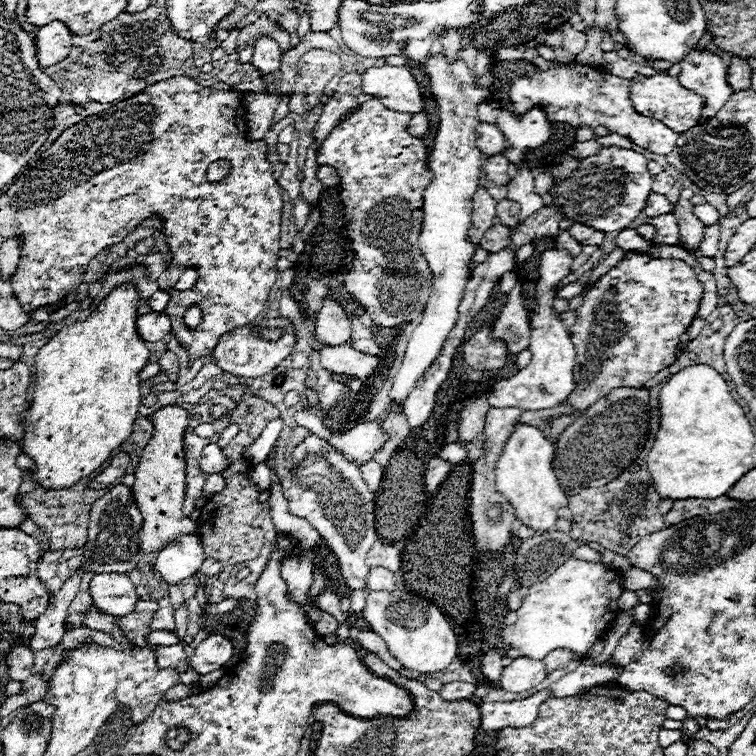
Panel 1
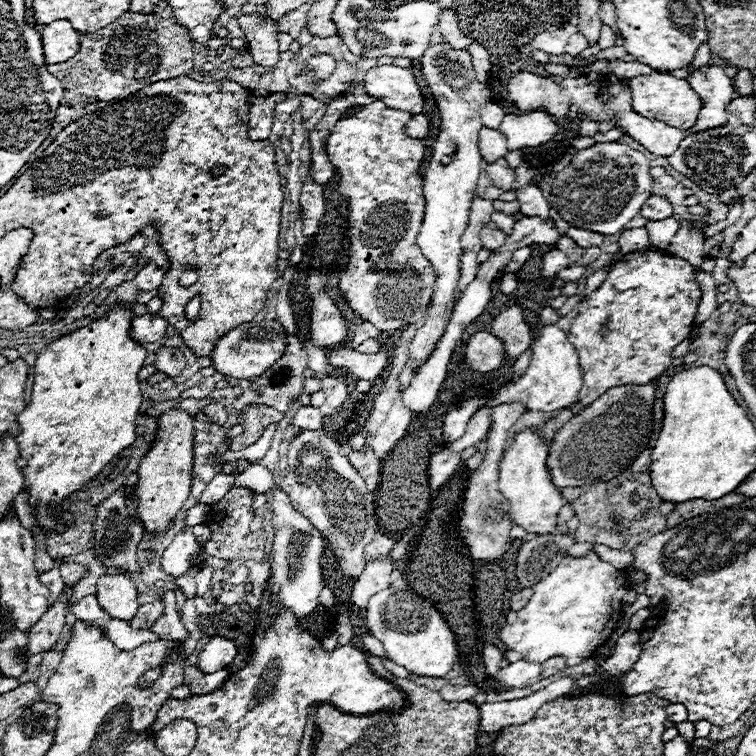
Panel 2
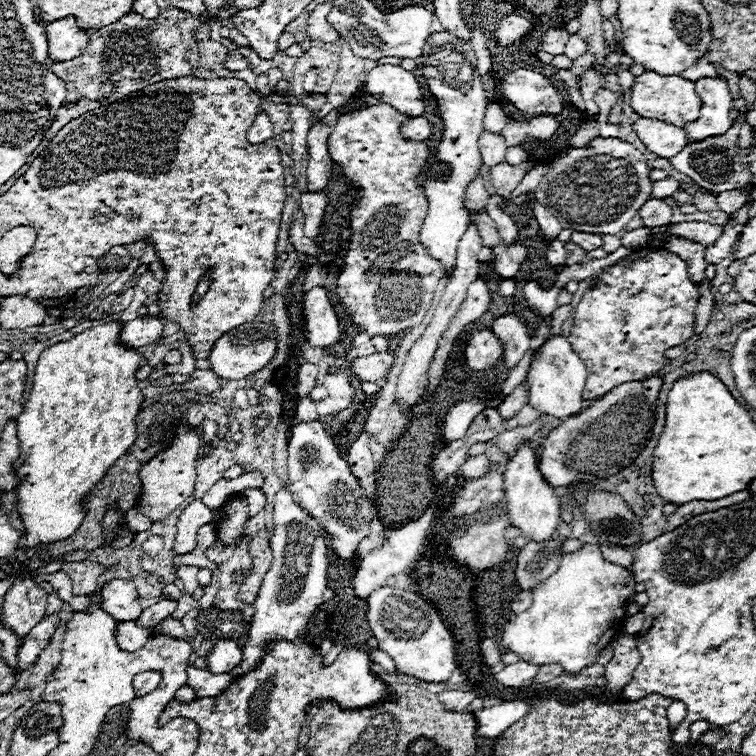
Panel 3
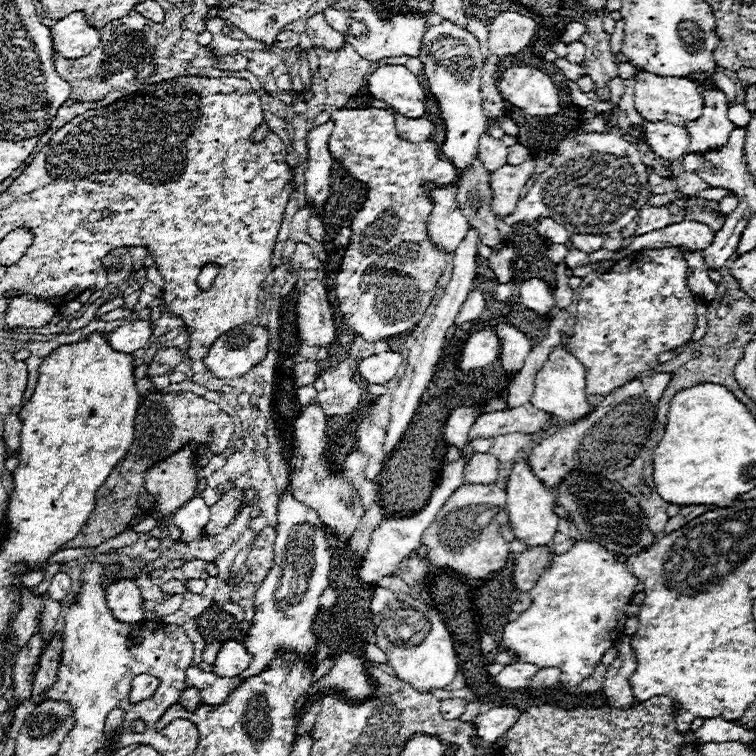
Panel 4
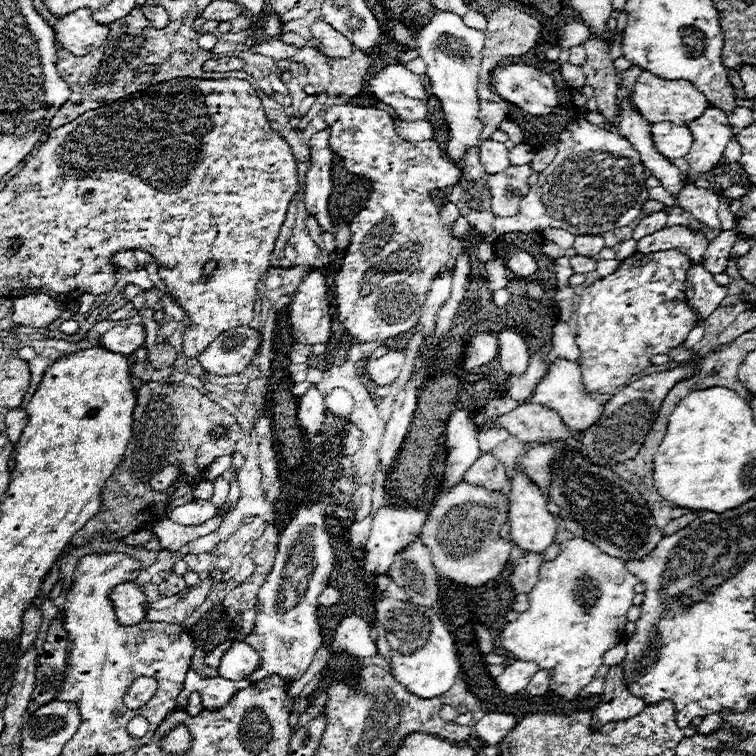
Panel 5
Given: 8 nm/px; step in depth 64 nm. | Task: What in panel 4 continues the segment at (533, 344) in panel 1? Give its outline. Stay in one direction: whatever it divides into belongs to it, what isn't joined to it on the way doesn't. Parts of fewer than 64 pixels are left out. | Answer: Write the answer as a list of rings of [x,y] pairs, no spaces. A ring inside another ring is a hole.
[[[550,244],[550,246],[546,248],[546,256],[548,256],[548,258],[554,262],[554,264],[564,262],[566,252],[568,252],[568,248],[566,248],[564,244]],[[558,344],[550,352],[550,356],[544,362],[542,370],[536,374],[534,394],[532,394],[530,404],[536,406],[538,410],[544,410],[544,412],[556,416],[562,422],[574,422],[574,420],[582,418],[584,414],[588,414],[594,408],[586,400],[584,386],[586,386],[586,370],[584,370],[584,364],[576,356],[572,356],[564,346]]]

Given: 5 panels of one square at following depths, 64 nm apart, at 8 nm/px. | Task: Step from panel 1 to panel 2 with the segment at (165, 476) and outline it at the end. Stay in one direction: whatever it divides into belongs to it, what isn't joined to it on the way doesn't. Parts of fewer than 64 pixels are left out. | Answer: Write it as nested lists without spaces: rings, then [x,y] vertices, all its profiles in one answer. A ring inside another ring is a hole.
[[[172,408],[168,412],[162,412],[158,416],[158,422],[156,440],[136,470],[138,484],[134,490],[138,496],[138,514],[144,522],[146,532],[152,536],[154,532],[168,532],[172,528],[172,522],[186,502],[192,486],[192,416],[184,410]]]

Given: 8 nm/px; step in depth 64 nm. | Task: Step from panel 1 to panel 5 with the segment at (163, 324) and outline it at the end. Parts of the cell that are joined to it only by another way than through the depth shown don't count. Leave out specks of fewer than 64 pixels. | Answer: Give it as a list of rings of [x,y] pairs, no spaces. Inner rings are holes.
[[[128,324],[128,326],[116,326],[108,330],[104,336],[100,336],[100,344],[110,352],[120,354],[132,354],[138,348],[142,348],[146,342],[146,330],[140,324]]]

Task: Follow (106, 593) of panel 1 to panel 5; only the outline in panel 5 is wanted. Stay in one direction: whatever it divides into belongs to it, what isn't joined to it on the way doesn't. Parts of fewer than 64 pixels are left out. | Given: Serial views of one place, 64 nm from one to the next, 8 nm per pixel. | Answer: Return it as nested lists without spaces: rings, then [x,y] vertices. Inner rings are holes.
[[[136,582],[118,584],[110,592],[110,602],[112,602],[116,618],[122,626],[138,624],[146,616],[148,602],[146,602],[146,596],[144,596],[144,592],[140,590],[140,586]]]

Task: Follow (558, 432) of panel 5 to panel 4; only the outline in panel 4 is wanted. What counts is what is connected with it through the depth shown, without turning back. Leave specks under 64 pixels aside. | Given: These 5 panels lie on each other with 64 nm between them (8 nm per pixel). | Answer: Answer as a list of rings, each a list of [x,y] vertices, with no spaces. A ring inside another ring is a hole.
[[[526,403],[510,412],[486,412],[480,414],[468,432],[468,440],[492,438],[508,432],[538,432],[552,425],[554,416]]]

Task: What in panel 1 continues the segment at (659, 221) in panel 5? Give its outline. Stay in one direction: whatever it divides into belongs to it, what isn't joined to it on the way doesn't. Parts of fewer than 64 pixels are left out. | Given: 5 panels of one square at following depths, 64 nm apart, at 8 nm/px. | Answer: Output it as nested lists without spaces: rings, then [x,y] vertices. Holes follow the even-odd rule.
[[[650,194],[642,212],[650,218],[656,218],[660,214],[668,214],[670,210],[672,210],[672,204],[668,202],[668,198],[664,194]]]

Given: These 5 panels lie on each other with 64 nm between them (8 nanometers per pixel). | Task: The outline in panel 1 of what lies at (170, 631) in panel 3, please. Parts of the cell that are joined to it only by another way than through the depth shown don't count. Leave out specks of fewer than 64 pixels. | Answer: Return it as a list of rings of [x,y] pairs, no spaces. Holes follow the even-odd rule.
[[[168,596],[158,602],[158,610],[152,618],[152,630],[174,630],[174,608]]]

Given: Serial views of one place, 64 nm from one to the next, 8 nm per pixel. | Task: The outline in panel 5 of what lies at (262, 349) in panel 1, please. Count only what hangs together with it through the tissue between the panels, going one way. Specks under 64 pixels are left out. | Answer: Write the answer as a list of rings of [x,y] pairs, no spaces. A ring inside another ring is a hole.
[[[238,326],[220,334],[204,354],[198,356],[202,368],[216,376],[242,372],[256,356],[262,344],[262,334],[250,326]]]

